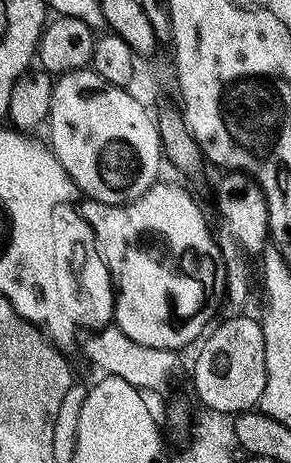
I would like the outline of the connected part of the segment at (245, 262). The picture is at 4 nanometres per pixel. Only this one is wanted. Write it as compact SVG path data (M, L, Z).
M243 173L221 174L220 184L216 187L216 219L214 215L214 234L216 243L220 246L220 258L224 260L224 290L227 302L240 307L248 299L252 291L252 258L263 256L266 244L269 242L268 234L268 206L260 187L256 186L247 175Z

